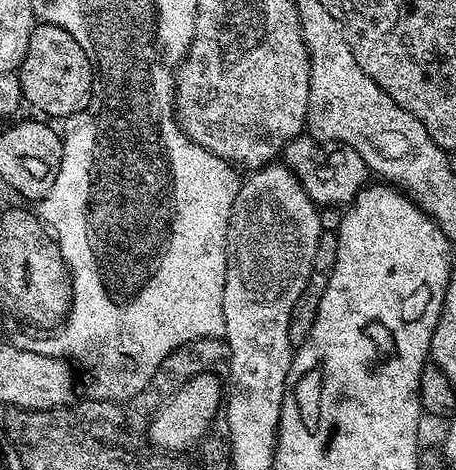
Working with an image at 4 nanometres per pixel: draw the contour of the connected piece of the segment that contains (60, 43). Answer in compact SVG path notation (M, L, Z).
M50 22L34 25L27 52L16 73L21 81L25 102L50 114L45 115L50 119L64 120L73 114L80 114L93 99L95 71L92 60L87 52L83 52L83 48L79 48L79 40L75 40L71 32Z

